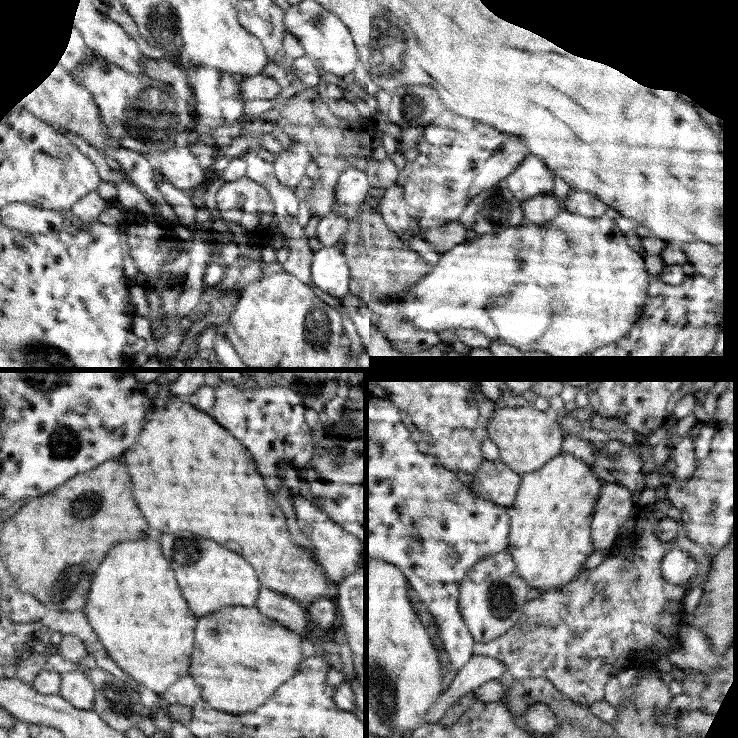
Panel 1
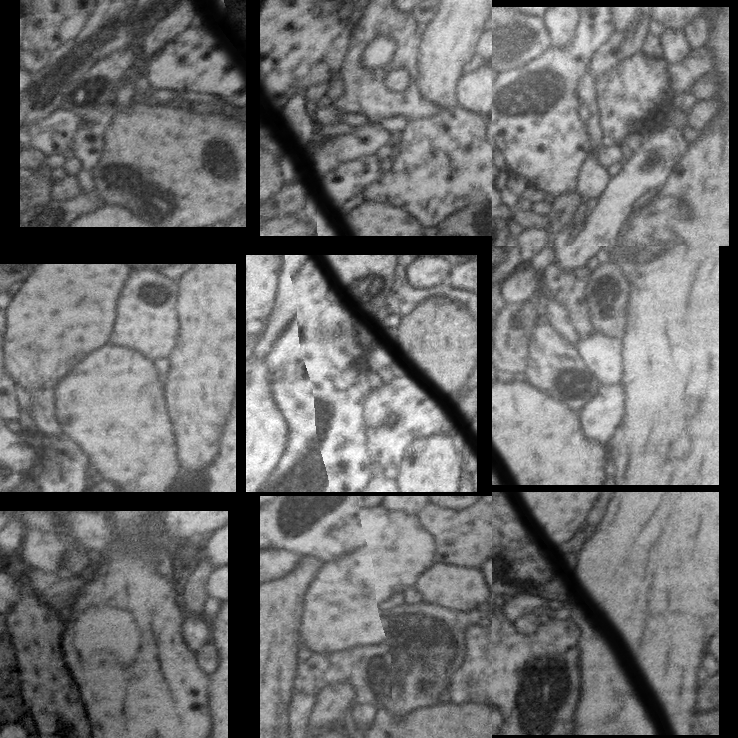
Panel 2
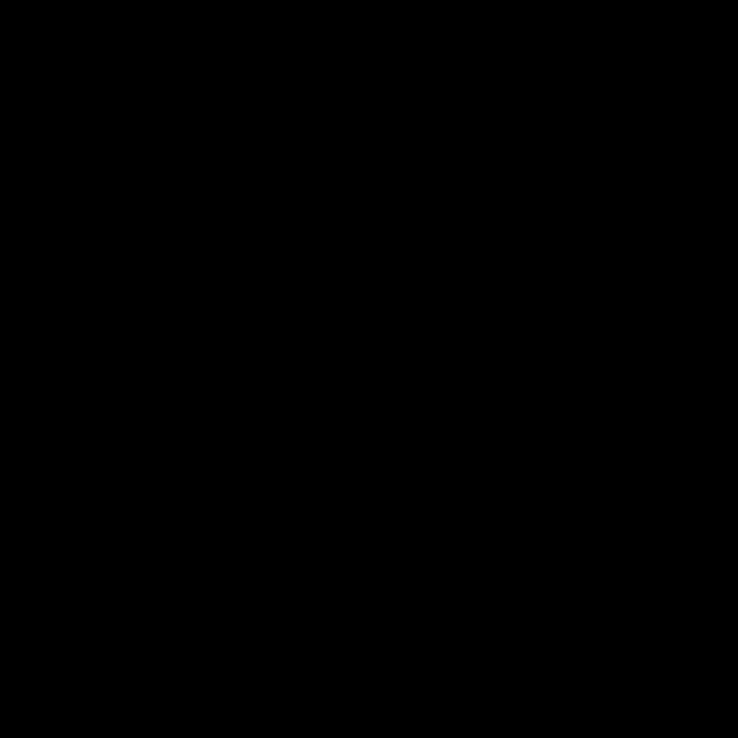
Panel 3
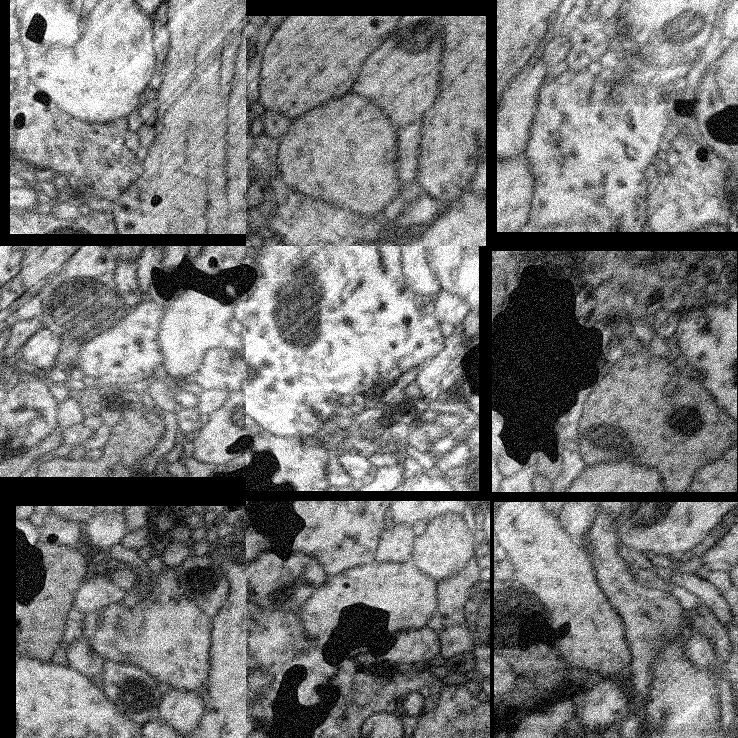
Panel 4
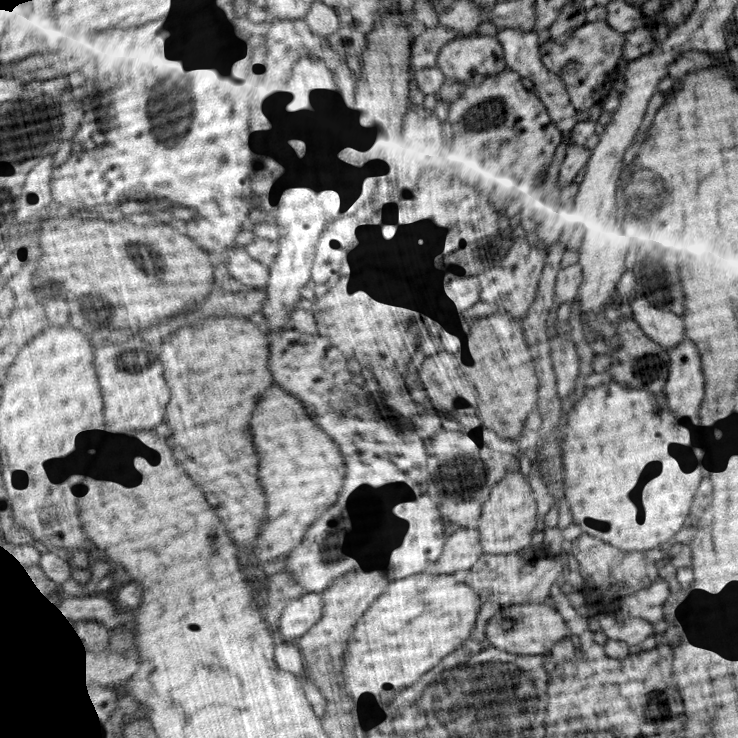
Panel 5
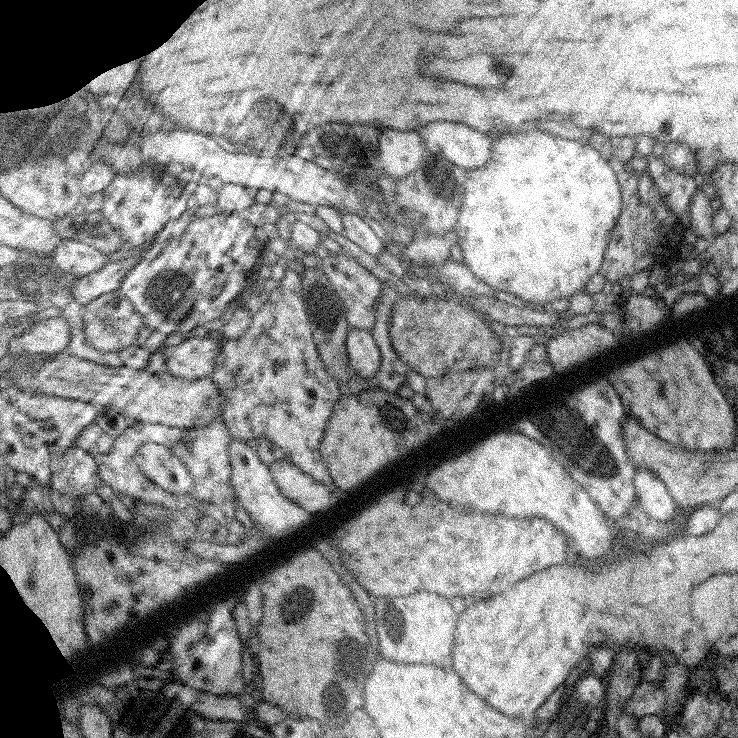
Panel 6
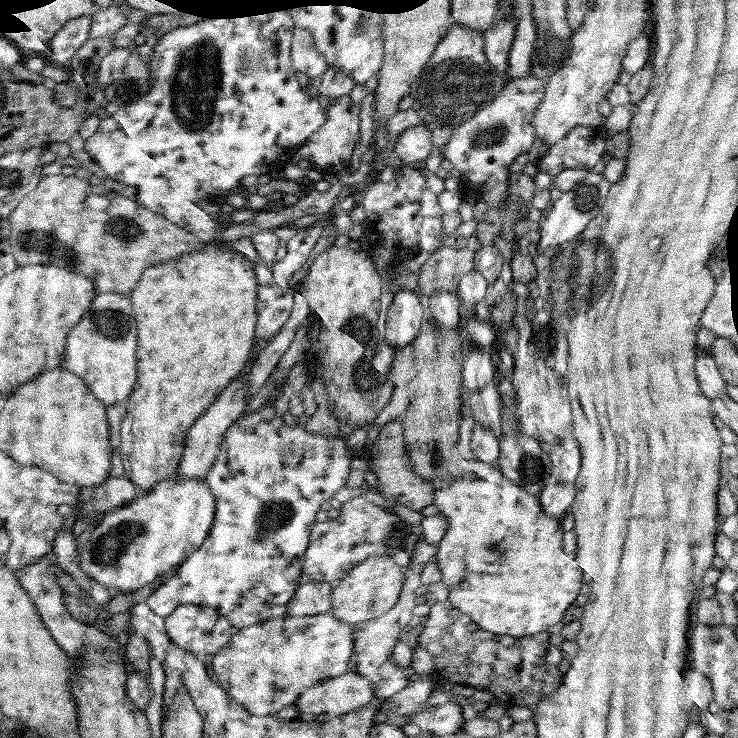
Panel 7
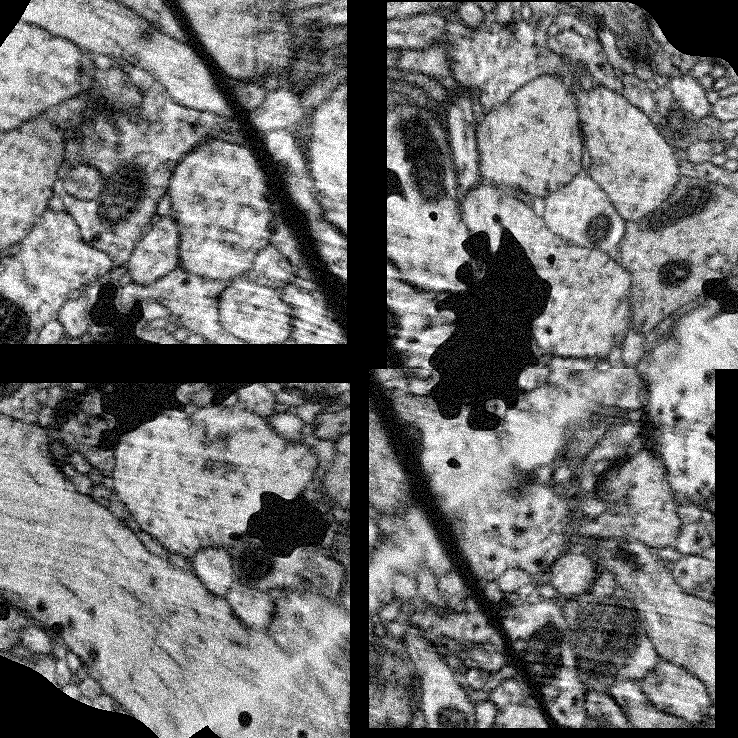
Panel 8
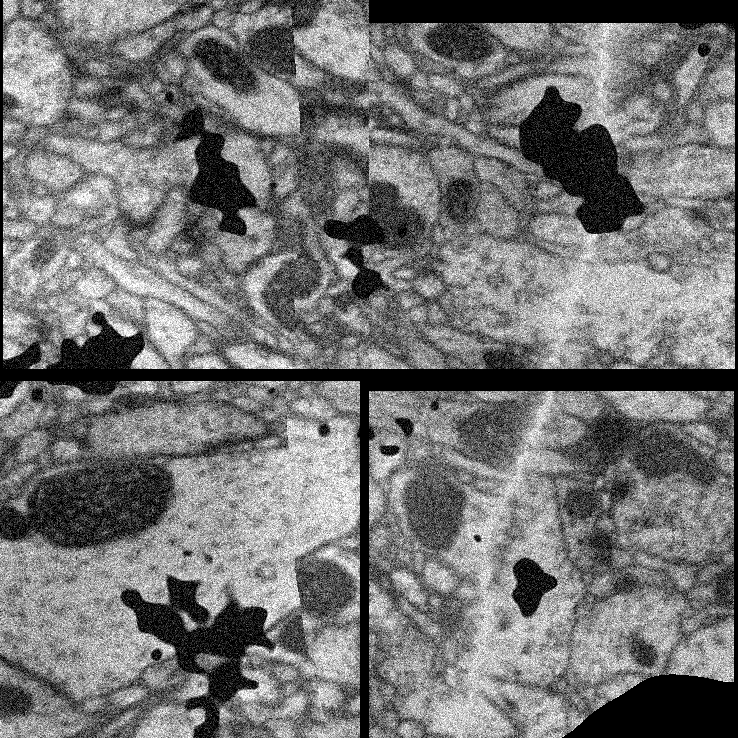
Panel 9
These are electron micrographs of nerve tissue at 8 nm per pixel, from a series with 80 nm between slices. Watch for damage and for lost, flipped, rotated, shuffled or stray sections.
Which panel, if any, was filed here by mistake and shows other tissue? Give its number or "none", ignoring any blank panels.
9

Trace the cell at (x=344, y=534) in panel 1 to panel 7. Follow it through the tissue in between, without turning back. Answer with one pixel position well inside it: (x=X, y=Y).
(x=205, y=440)

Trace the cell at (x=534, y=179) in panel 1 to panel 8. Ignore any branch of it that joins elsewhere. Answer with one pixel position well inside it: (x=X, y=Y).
(x=249, y=608)

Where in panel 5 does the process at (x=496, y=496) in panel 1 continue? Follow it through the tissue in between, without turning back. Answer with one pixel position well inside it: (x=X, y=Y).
(x=464, y=550)

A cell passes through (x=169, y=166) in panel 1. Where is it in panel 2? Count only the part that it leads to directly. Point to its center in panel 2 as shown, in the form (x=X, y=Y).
(x=477, y=89)

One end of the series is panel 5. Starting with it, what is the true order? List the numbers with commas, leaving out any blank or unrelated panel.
5, 6, 2, 8, 7, 4, 1

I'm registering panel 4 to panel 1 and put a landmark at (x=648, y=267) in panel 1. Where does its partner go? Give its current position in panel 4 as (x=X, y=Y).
(x=133, y=115)

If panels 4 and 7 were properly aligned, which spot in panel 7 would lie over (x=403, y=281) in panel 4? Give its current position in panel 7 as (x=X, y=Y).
(x=290, y=66)

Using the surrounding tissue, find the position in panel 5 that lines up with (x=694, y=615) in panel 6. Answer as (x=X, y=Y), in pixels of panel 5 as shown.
(x=192, y=673)

